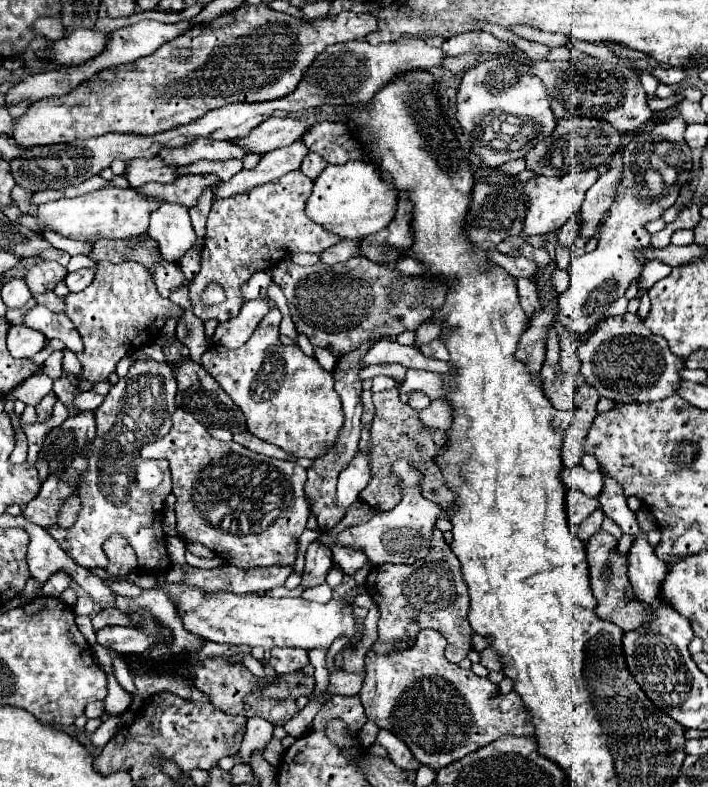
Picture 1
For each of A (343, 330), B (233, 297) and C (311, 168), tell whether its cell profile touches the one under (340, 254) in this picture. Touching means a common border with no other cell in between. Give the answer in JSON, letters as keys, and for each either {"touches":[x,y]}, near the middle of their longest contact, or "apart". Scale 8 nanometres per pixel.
{"A":{"touches":[339,262]},"B":{"touches":[329,246]},"C":"apart"}

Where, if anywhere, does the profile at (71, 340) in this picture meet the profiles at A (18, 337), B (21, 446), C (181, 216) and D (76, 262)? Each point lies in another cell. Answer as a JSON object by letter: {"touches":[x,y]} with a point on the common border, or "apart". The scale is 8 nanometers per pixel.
{"A":{"touches":[35,330]},"B":"apart","C":"apart","D":"apart"}

